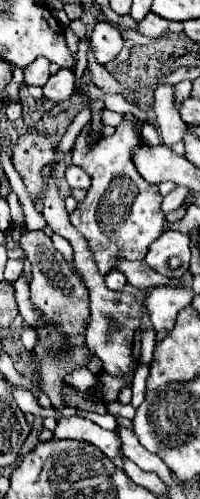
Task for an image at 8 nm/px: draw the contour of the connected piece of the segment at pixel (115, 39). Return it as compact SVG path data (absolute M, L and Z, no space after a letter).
M99 21L91 33L91 47L93 47L95 59L101 65L113 61L115 55L123 49L123 39L119 29L107 21Z

